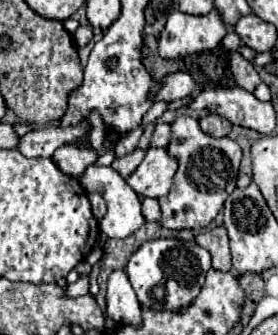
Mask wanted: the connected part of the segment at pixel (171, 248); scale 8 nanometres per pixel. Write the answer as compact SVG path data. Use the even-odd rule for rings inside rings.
M157 239L141 245L127 263L127 277L137 293L141 305L151 309L175 309L185 307L199 295L203 287L203 279L211 267L211 255L195 241L181 241L181 239Z

